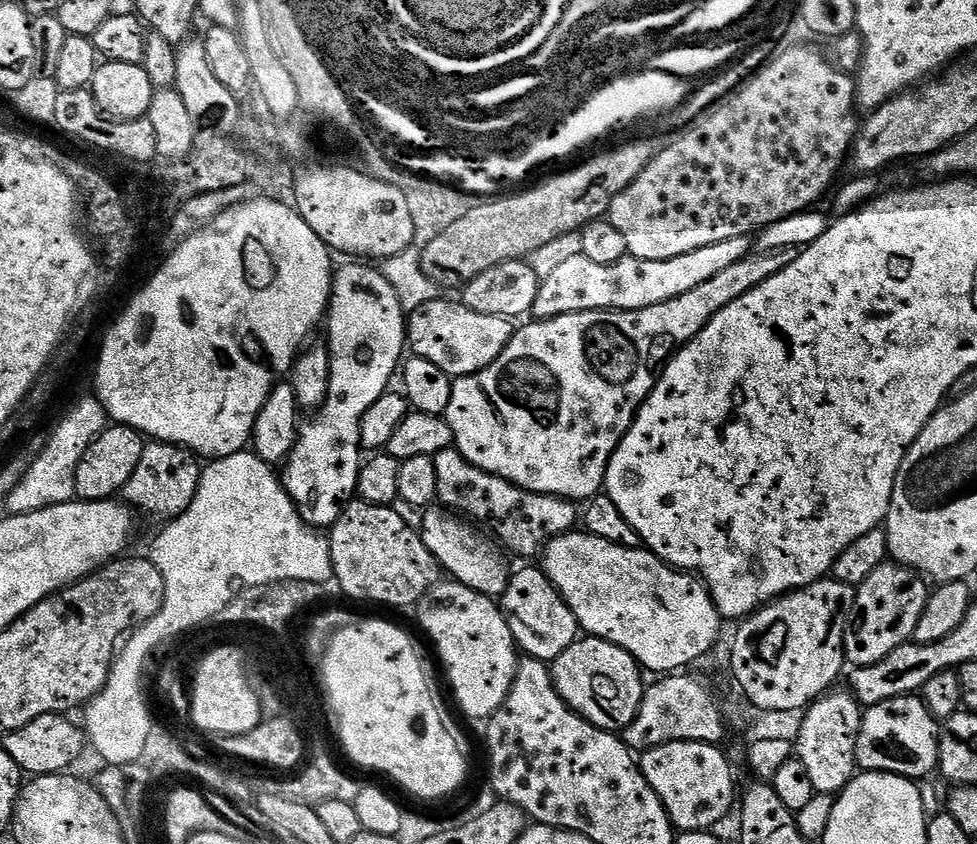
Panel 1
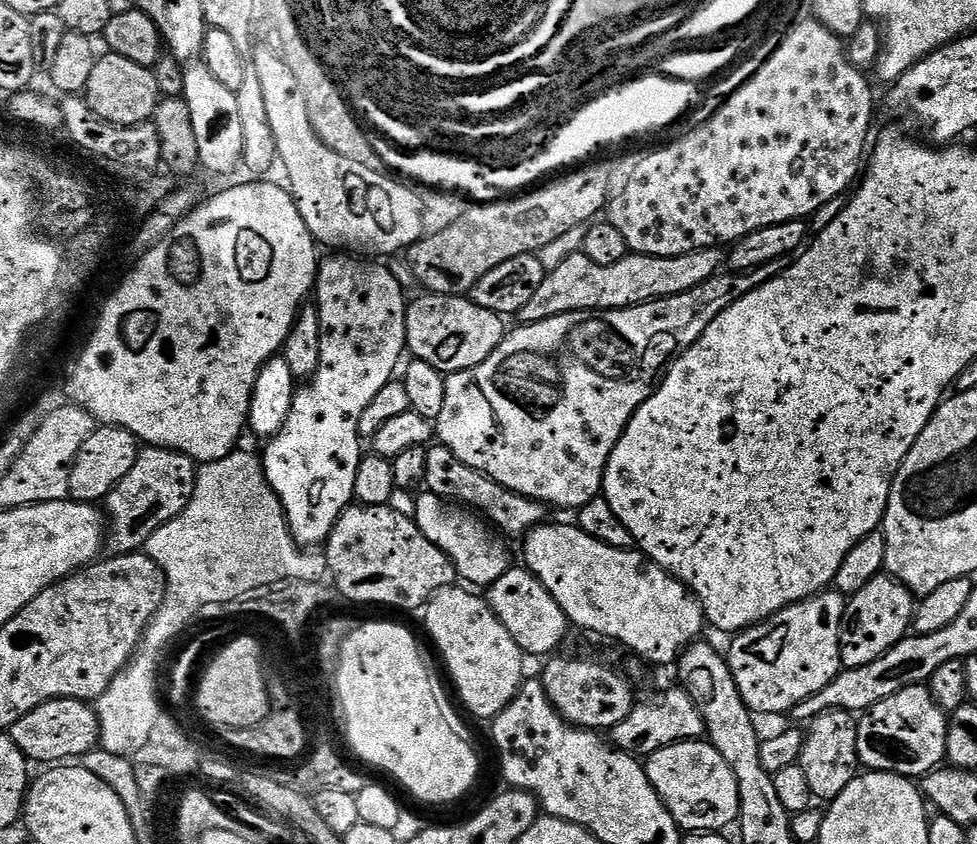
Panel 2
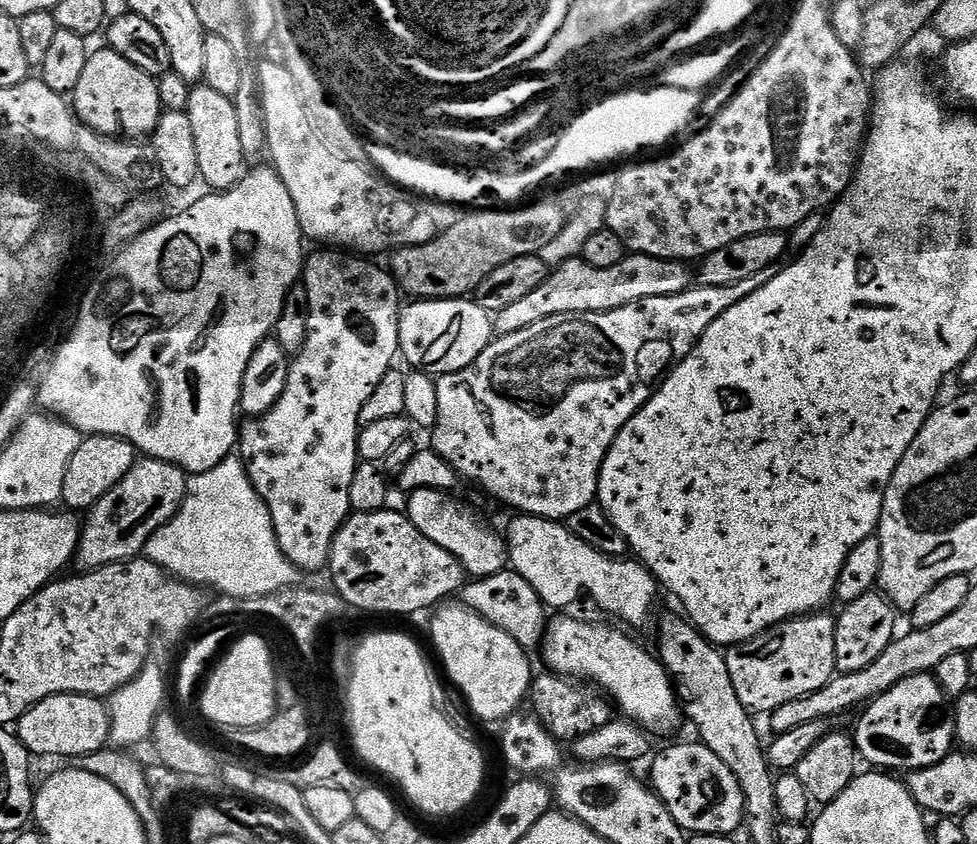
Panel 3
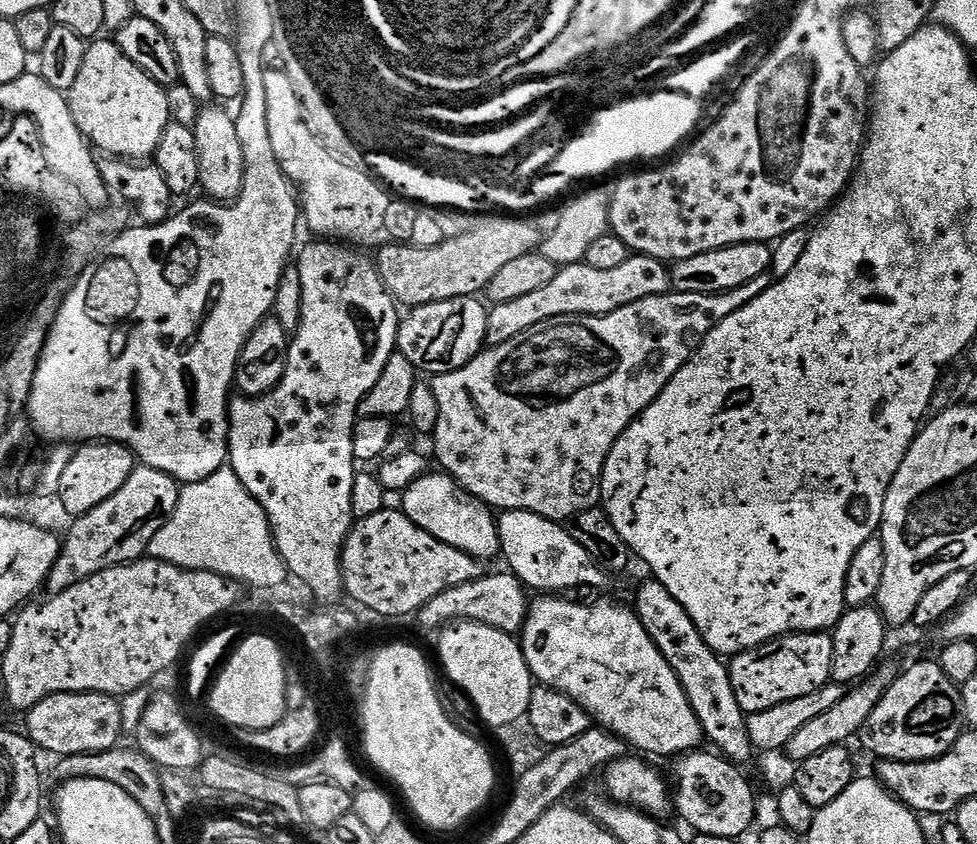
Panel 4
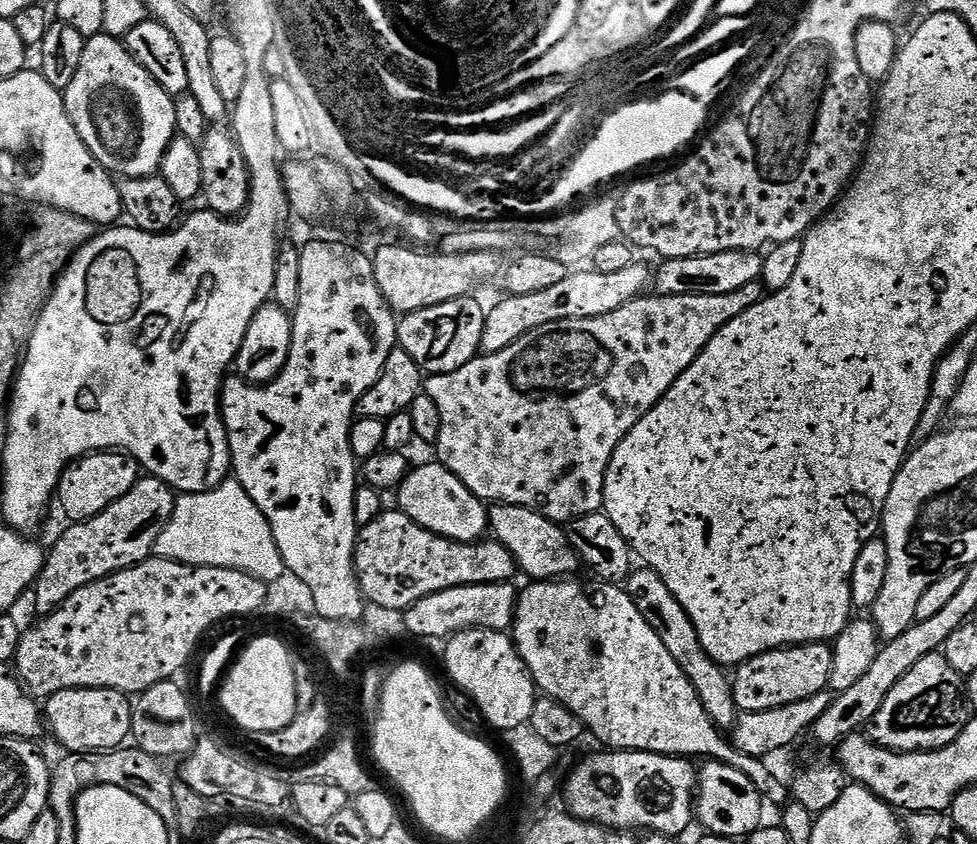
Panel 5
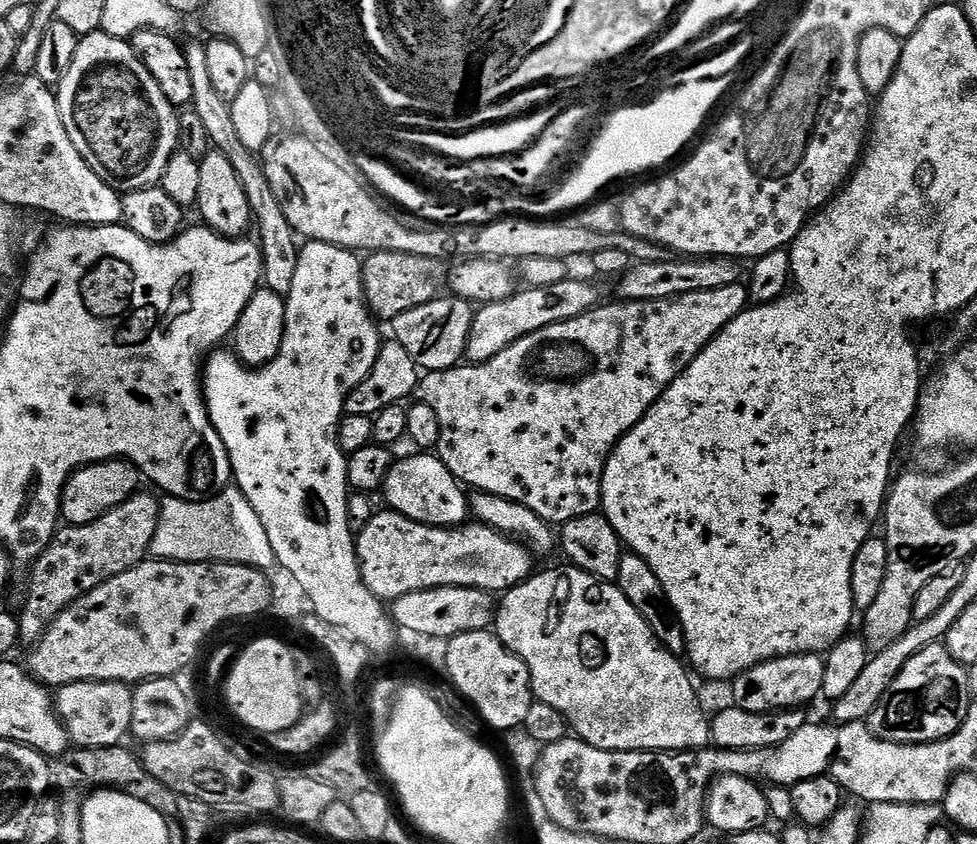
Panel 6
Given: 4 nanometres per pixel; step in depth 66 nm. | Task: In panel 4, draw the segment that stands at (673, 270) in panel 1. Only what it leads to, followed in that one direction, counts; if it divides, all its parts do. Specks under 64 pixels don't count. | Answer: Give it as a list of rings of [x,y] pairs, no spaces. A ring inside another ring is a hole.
[[[635,254],[622,266],[613,266],[611,270],[594,270],[589,264],[563,265],[539,290],[525,294],[523,298],[514,298],[510,302],[493,304],[488,308],[486,341],[495,346],[502,342],[516,342],[534,326],[547,320],[563,316],[601,316],[610,314],[622,306],[642,302],[642,298],[660,296],[672,286],[670,268],[663,260]]]

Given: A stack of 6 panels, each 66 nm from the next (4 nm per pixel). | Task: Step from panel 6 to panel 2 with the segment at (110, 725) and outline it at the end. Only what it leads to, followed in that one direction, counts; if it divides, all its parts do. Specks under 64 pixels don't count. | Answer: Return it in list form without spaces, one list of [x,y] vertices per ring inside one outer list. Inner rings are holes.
[[[47,700],[42,706],[38,706],[26,718],[14,722],[10,730],[12,741],[24,751],[29,761],[44,764],[40,766],[52,766],[57,762],[72,762],[77,758],[93,751],[100,744],[100,719],[96,717],[96,709],[91,703],[83,700]]]

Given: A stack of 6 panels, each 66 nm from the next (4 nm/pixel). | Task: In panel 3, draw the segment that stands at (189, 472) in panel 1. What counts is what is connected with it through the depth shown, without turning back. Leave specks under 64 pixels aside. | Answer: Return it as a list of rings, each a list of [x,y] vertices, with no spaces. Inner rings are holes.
[[[151,458],[137,459],[130,474],[126,474],[126,478],[122,478],[122,482],[118,482],[118,486],[114,486],[114,490],[110,490],[110,494],[106,494],[94,507],[87,509],[85,516],[88,517],[83,517],[80,541],[76,547],[75,567],[78,566],[77,569],[80,572],[93,572],[102,566],[137,559],[147,546],[148,539],[178,514],[188,493],[189,479],[189,473],[183,472],[177,464]]]

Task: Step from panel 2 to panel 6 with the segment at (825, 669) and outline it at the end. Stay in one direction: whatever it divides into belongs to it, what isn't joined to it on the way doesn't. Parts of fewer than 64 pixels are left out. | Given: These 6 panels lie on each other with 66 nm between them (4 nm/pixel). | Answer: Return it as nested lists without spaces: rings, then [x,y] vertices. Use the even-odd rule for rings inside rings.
[[[815,652],[779,656],[762,662],[731,681],[731,703],[751,712],[782,712],[786,708],[804,708],[822,693],[824,656]]]

